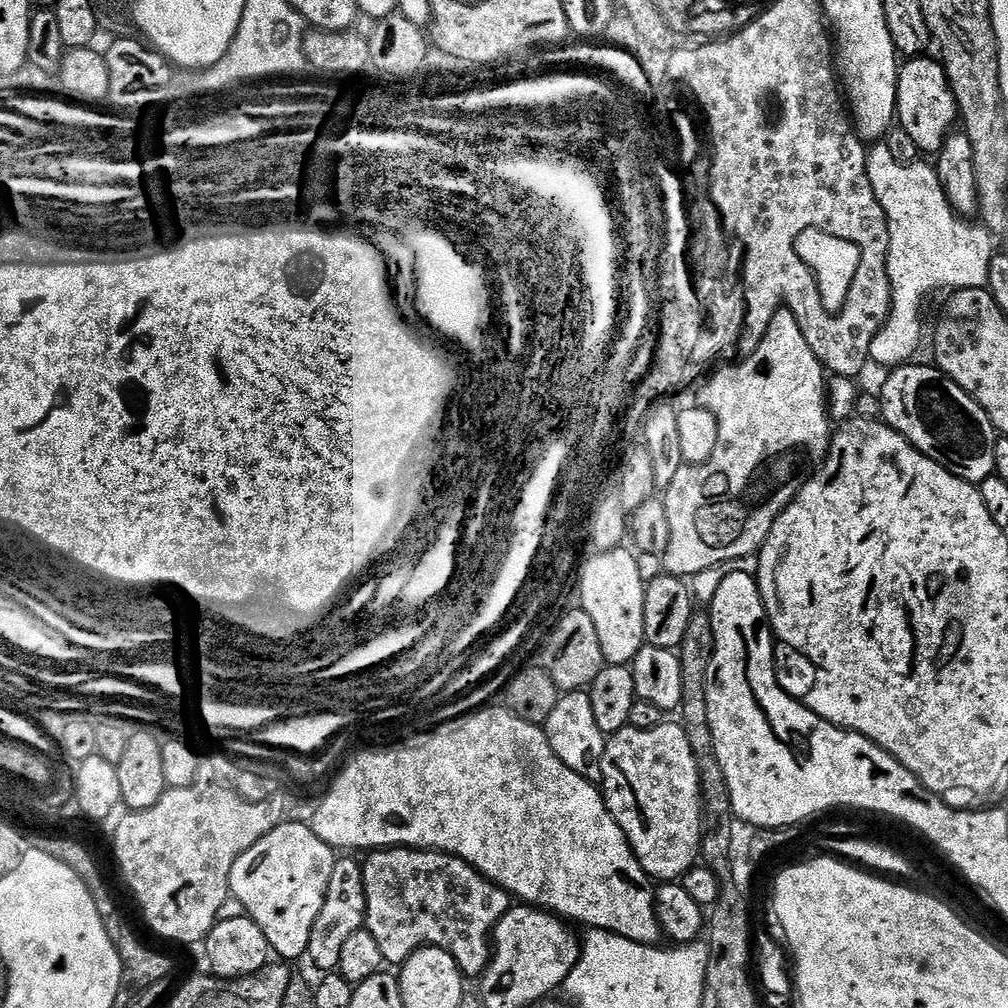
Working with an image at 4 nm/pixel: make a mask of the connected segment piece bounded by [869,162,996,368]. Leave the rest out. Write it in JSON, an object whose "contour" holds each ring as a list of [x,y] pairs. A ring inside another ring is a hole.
{"contour":[[[924,162],[924,172],[916,172],[916,200],[908,200],[914,194],[886,194],[886,190],[902,190],[902,188],[884,188],[890,184],[886,178],[878,178],[875,185],[876,197],[882,206],[882,210],[889,220],[890,244],[887,256],[887,274],[891,285],[890,315],[885,325],[879,330],[870,345],[869,359],[885,368],[897,367],[911,361],[922,342],[922,308],[926,297],[938,290],[959,290],[961,288],[987,287],[989,270],[992,259],[996,255],[996,249],[991,240],[993,235],[983,223],[967,220],[957,216],[944,192],[943,183],[937,169],[931,163]],[[976,236],[984,243],[984,248],[972,248]]]}

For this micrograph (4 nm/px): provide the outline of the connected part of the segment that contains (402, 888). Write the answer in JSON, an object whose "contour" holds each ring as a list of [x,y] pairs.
{"contour":[[[401,846],[377,849],[367,856],[362,864],[366,896],[365,929],[352,934],[343,944],[337,964],[341,976],[355,986],[383,969],[382,956],[388,963],[400,966],[416,949],[433,947],[446,949],[465,977],[481,977],[491,960],[492,935],[496,924],[512,906],[510,895],[465,860],[448,853]]]}

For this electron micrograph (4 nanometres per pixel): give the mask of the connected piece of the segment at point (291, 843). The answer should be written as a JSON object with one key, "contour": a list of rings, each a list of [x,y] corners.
{"contour":[[[281,822],[274,830],[270,830],[246,854],[234,862],[234,870],[230,870],[230,882],[228,883],[230,895],[238,900],[240,908],[266,934],[266,942],[273,953],[276,952],[281,961],[293,962],[305,955],[310,942],[310,934],[314,928],[314,922],[322,911],[323,903],[327,898],[327,883],[330,882],[330,874],[333,873],[337,853],[322,838],[318,838],[316,831],[307,823],[288,824]]]}

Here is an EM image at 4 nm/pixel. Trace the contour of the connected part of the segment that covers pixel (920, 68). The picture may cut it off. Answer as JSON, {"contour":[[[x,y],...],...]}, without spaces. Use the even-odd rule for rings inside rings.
{"contour":[[[912,58],[900,69],[896,91],[896,115],[904,132],[924,152],[939,153],[958,124],[956,96],[948,84],[944,65],[939,59]]]}

